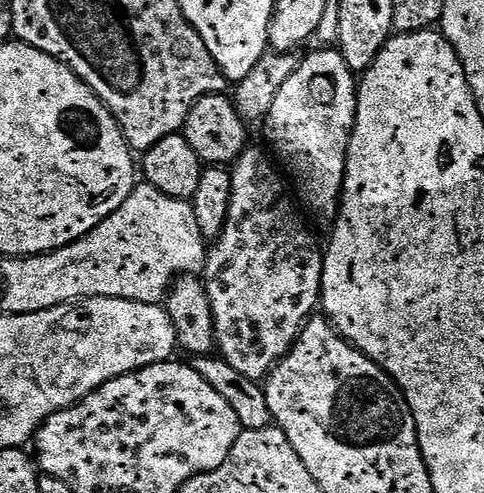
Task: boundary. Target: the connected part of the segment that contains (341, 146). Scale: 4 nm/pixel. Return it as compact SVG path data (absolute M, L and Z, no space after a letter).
M330 46L319 49L319 52L304 57L299 62L298 69L289 73L266 114L264 125L266 140L271 148L269 151L274 151L278 155L277 163L283 169L286 167L298 179L299 198L322 208L323 214L330 218L338 211L342 179L346 177L346 151L350 145L350 130L358 109L358 90L355 73L344 62L341 52Z

